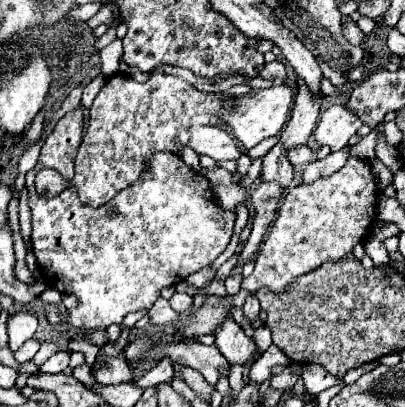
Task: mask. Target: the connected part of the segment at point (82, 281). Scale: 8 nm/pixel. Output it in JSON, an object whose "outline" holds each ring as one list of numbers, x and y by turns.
{"outline":[[82,108,66,114,46,138,38,164,26,174,26,188,32,210,32,252,36,254,40,274,44,276,48,286,54,286,62,294,74,294,78,298,78,306,66,314,68,324,78,330,104,330,110,324,122,324,124,316,130,312,144,308,150,310,162,288,176,286,190,274,210,266,226,250,234,234,236,212,224,210,218,202,214,202,208,178,186,166,172,152,148,154,144,176,134,182,134,188,122,190,108,204,98,208,82,206,72,186,48,200,38,196,38,192,34,190,34,176,42,168,54,168,66,180,72,180,74,158,82,142,82,128]]}

